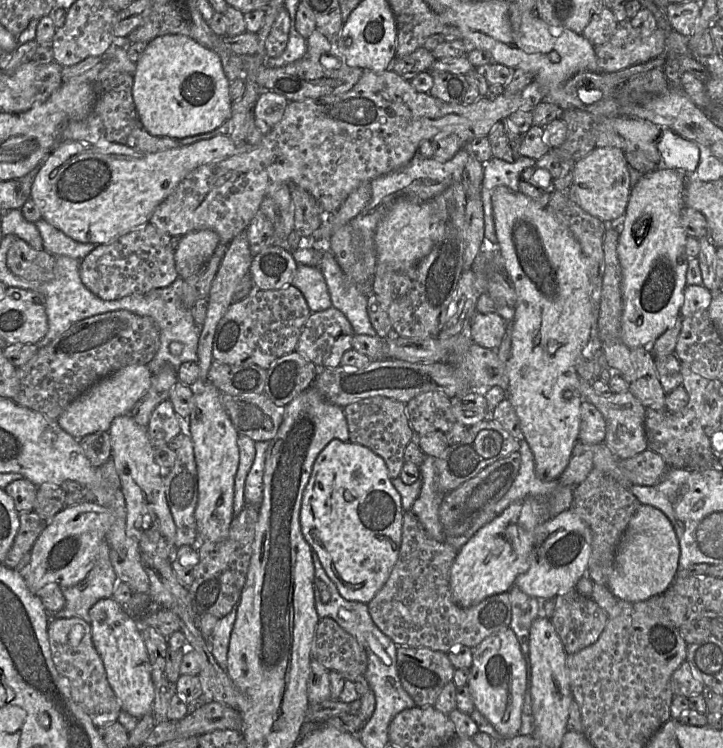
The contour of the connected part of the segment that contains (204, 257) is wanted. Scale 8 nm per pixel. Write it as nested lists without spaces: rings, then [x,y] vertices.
[[[210,229],[189,232],[182,236],[175,249],[175,268],[184,280],[197,274],[214,254],[220,243],[218,234]]]

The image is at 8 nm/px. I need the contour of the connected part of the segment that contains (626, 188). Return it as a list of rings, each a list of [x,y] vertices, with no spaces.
[[[596,147],[576,163],[570,193],[585,212],[608,224],[624,215],[631,189],[629,165],[624,151],[616,147]]]

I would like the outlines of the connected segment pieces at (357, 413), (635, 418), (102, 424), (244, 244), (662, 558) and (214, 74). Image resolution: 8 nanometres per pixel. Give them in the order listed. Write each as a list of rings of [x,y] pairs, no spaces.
[[[374,396],[352,402],[343,410],[348,424],[349,441],[363,445],[382,457],[390,479],[399,478],[405,463],[405,448],[413,440],[406,405],[387,397]]]
[[[579,377],[579,392],[583,401],[592,403],[603,415],[606,422],[604,443],[619,459],[632,458],[648,449],[644,422],[646,408],[630,392],[598,394],[591,383]]]
[[[130,365],[98,381],[75,399],[57,418],[62,429],[76,439],[97,432],[108,432],[117,416],[130,414],[134,405],[151,386],[153,374],[147,365]]]
[[[245,229],[228,244],[226,253],[222,259],[220,267],[211,285],[209,296],[207,298],[207,314],[204,324],[202,326],[197,349],[197,364],[200,368],[198,380],[201,380],[203,382],[208,381],[208,372],[213,361],[212,347],[217,325],[228,310],[228,308],[230,307],[230,305],[233,303],[233,295],[237,286],[242,281],[244,276],[249,274],[252,258],[253,256],[249,248],[247,229]]]
[[[641,504],[617,546],[607,587],[616,598],[628,602],[663,594],[676,577],[679,556],[679,542],[670,520],[659,509]]]
[[[168,34],[150,41],[136,62],[132,95],[140,121],[153,136],[182,139],[211,132],[231,118],[230,81],[224,74],[222,59],[192,38]]]

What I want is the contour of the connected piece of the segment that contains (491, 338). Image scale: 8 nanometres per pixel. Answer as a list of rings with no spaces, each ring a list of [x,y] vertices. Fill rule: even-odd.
[[[496,312],[476,313],[470,324],[473,342],[489,349],[499,347],[506,331],[506,321]]]

